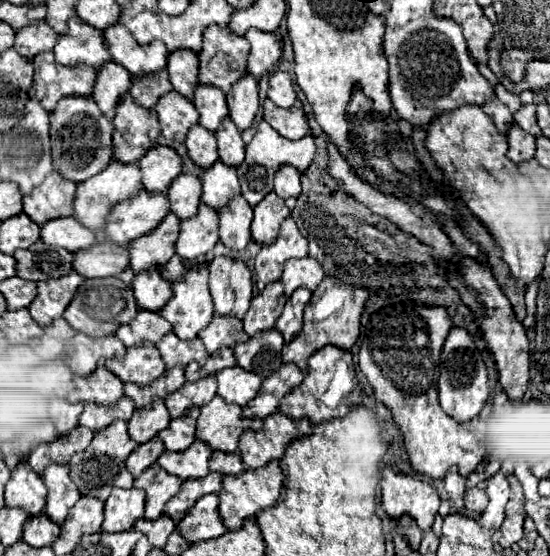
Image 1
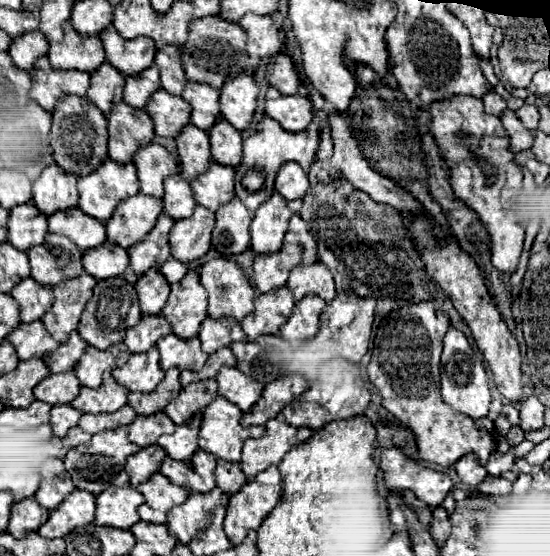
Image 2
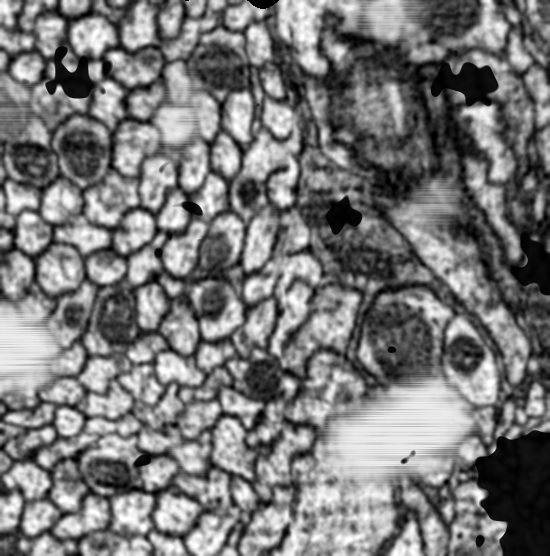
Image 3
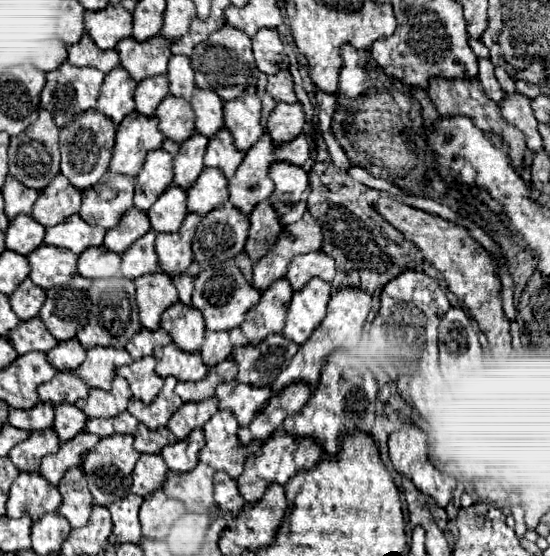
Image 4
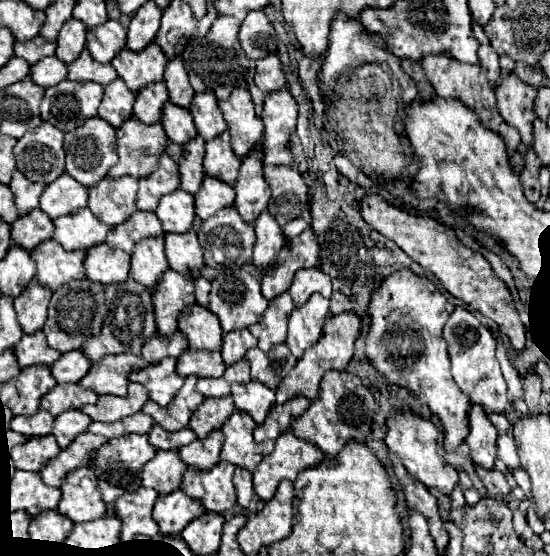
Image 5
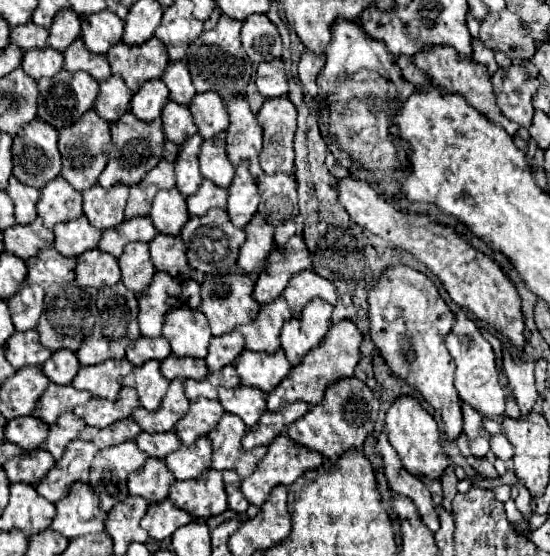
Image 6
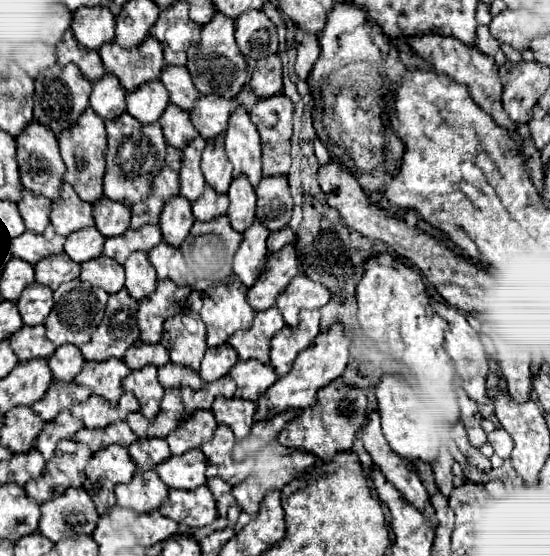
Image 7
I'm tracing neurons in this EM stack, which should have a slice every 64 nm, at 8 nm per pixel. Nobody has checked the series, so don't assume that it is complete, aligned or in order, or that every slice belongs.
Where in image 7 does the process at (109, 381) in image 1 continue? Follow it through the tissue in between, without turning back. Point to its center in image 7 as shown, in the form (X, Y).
(95, 413)

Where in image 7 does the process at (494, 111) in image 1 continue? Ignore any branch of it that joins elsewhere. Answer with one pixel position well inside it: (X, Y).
(490, 48)

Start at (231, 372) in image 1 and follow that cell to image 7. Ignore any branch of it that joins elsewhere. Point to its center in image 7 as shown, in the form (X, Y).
(238, 414)

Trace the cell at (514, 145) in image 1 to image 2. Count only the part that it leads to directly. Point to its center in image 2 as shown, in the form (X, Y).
(520, 138)

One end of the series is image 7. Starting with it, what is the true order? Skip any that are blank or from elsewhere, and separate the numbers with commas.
7, 6, 5, 4, 3, 2, 1

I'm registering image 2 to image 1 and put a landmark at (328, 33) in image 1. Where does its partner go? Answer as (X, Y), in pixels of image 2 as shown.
(337, 16)

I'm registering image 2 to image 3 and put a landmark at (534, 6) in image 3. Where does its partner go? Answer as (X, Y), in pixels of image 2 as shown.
(505, 51)

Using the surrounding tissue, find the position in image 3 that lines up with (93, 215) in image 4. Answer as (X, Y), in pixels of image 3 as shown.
(100, 219)

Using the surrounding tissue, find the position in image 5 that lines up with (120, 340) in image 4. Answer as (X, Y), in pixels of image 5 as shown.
(131, 343)

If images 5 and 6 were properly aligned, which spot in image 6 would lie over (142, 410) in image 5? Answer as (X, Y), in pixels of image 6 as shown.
(128, 411)

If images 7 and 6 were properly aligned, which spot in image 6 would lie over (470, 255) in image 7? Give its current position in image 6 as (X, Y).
(481, 253)

